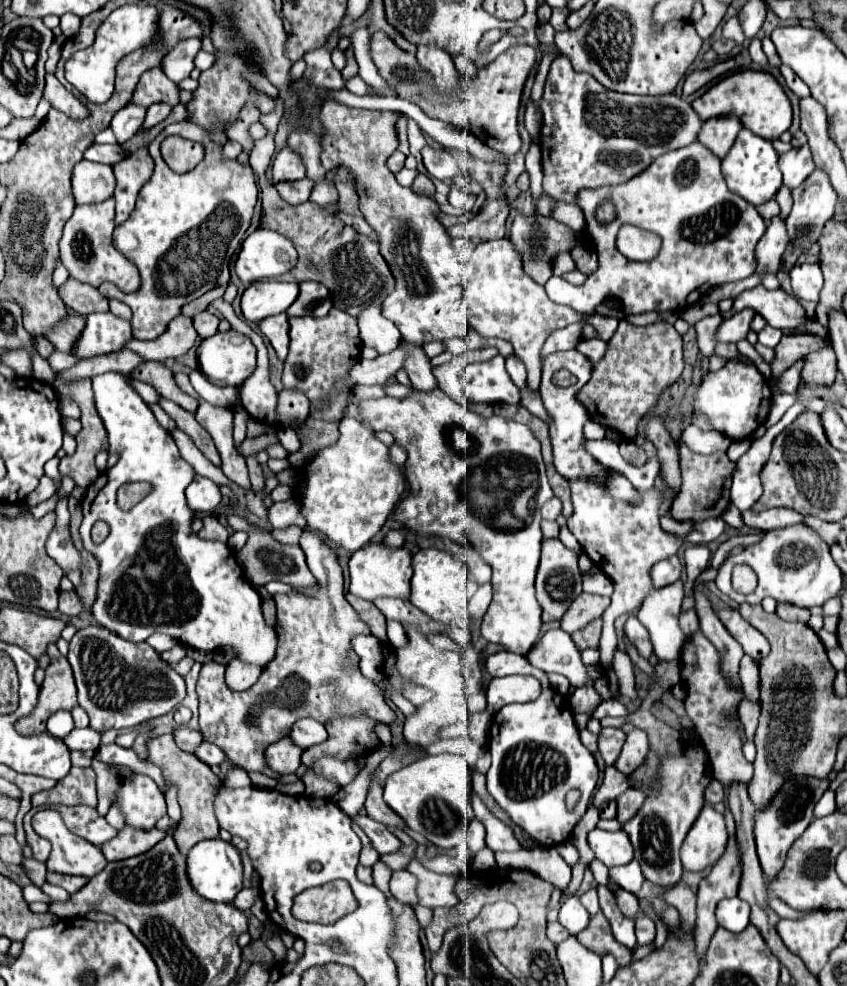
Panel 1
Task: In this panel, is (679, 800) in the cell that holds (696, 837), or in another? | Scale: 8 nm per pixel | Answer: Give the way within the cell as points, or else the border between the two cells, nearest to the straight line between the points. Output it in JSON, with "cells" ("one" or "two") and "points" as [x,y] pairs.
{"cells":"two","points":[[684,871],[680,849],[687,832],[699,817],[706,803]]}

